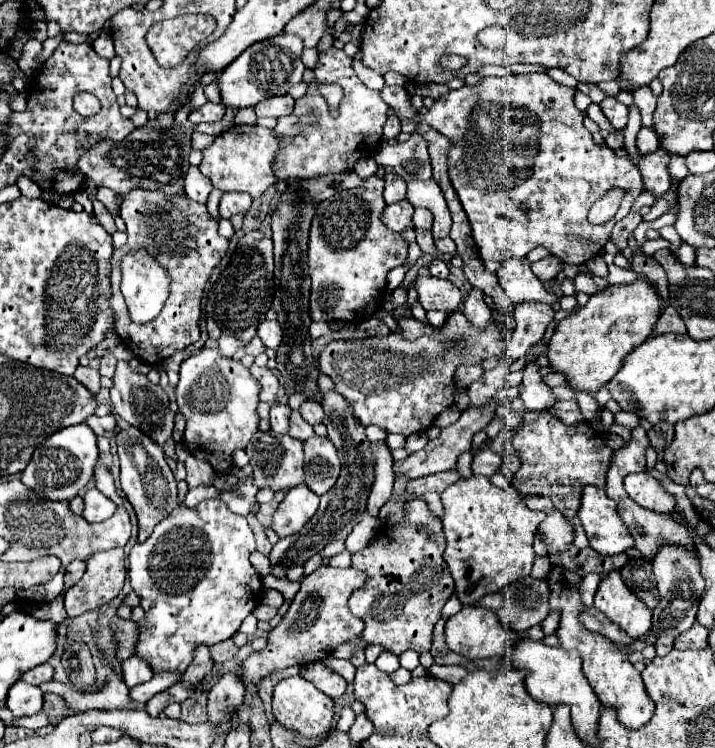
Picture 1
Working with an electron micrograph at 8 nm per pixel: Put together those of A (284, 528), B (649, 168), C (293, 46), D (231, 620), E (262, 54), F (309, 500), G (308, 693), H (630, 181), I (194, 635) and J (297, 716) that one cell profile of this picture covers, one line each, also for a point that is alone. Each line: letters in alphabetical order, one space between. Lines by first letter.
A F
B
C E
D I
G J
H

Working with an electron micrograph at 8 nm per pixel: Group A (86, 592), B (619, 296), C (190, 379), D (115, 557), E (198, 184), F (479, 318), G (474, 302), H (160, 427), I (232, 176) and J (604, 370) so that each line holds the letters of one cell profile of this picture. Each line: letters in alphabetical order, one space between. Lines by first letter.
A D
B J
C
E
F G
H
I

